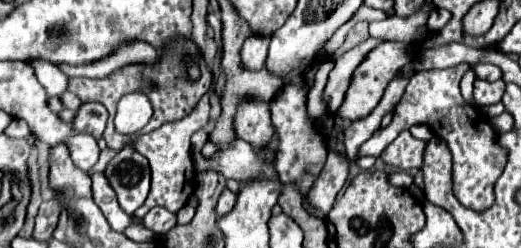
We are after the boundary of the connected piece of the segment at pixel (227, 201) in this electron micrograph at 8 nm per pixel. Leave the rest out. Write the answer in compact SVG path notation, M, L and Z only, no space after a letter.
M226 188L226 190L220 194L220 200L218 200L218 204L216 204L216 214L218 214L218 218L226 216L226 214L234 208L234 204L236 204L236 196Z

